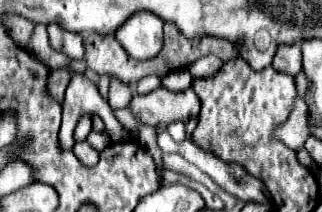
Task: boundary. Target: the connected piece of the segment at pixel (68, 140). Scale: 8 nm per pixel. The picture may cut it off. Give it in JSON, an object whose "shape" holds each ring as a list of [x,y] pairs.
{"shape":[[[74,75],[68,89],[66,89],[66,99],[62,107],[62,121],[58,133],[59,144],[62,149],[72,149],[74,146],[74,127],[76,121],[86,115],[86,113],[98,113],[112,137],[114,143],[126,141],[130,133],[122,127],[122,123],[114,117],[112,107],[108,101],[100,95],[98,87],[90,83],[84,75]]]}

